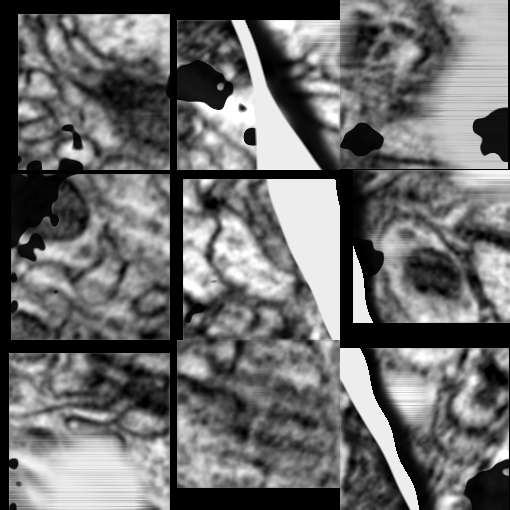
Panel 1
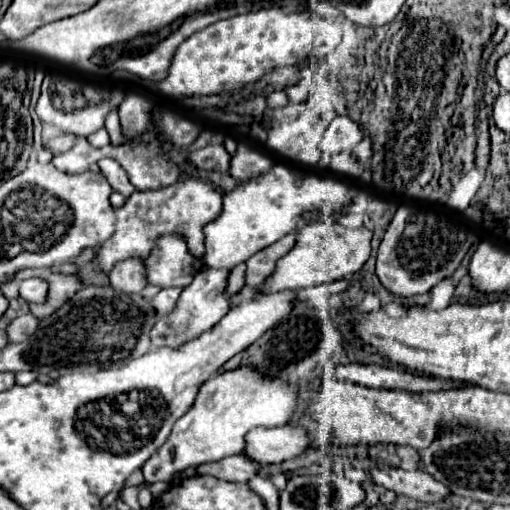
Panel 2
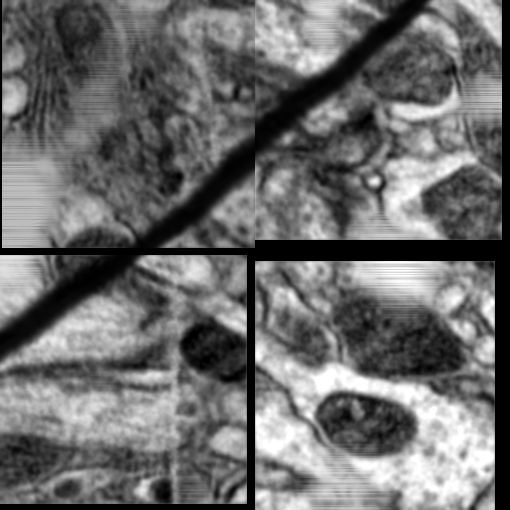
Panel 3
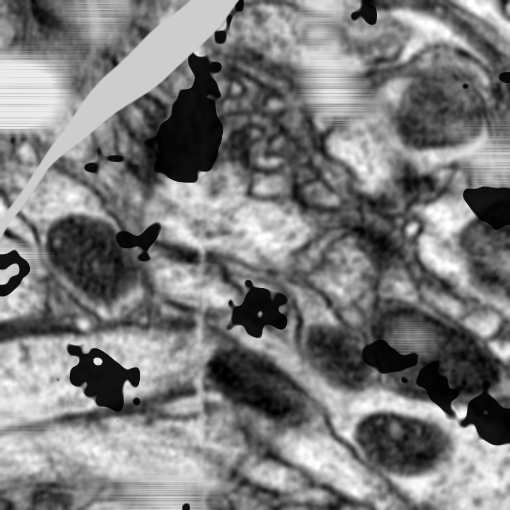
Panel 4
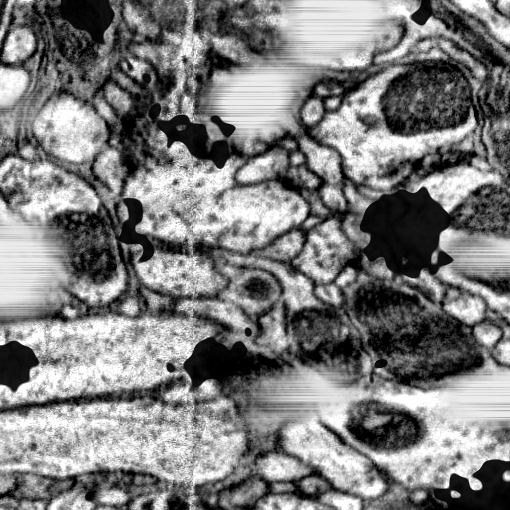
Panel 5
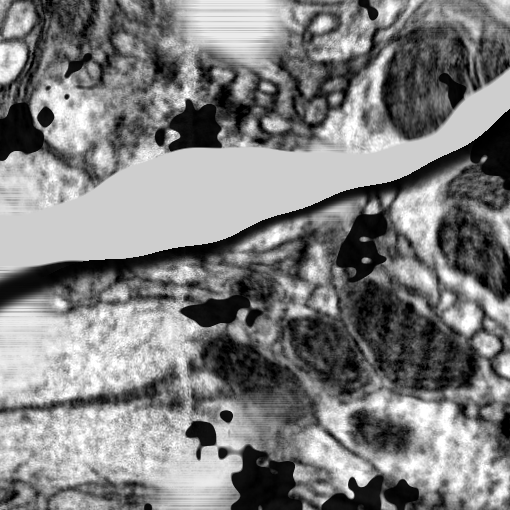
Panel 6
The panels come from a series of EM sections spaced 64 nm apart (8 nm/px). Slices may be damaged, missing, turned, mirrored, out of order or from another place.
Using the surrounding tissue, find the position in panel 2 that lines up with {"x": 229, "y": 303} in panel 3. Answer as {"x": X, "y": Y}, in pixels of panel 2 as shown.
{"x": 274, "y": 296}

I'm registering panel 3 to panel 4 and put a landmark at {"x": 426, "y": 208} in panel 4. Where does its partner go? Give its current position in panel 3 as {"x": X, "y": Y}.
{"x": 389, "y": 161}

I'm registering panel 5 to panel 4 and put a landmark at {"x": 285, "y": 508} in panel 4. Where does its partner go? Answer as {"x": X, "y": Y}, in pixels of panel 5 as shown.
{"x": 273, "y": 496}

